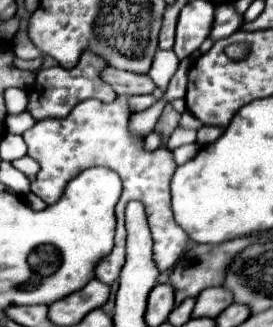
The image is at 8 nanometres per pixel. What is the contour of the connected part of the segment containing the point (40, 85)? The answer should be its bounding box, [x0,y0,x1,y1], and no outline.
[26,50,116,120]

